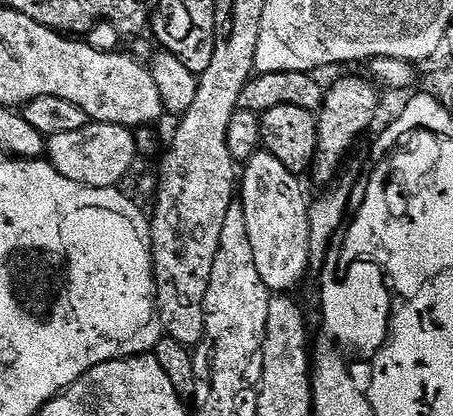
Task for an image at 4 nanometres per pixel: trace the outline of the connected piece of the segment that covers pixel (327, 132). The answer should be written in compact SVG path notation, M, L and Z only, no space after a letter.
M367 77L364 78L340 78L332 87L327 87L323 107L316 120L318 144L316 160L310 171L310 178L313 178L320 188L327 188L336 181L341 173L340 165L343 164L344 157L355 148L356 141L371 128L372 121L376 118L381 91Z

